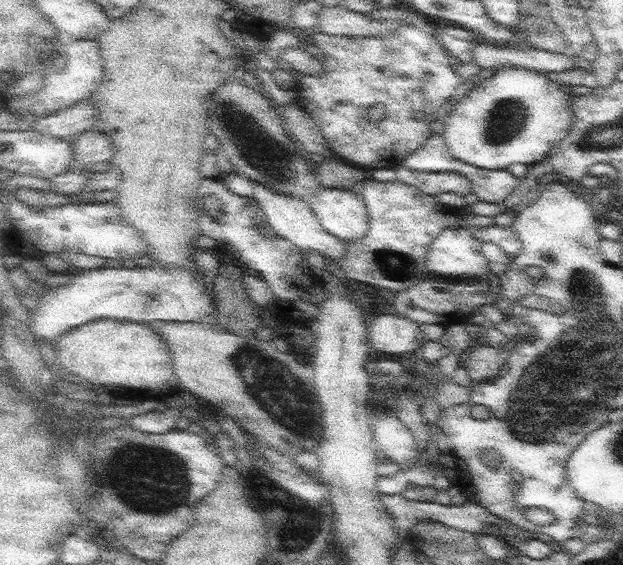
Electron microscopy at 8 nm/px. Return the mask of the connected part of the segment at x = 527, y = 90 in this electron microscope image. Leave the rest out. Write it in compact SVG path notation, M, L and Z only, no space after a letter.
M504 67L474 86L469 94L453 100L449 116L444 120L444 147L456 156L461 164L471 163L485 170L503 170L511 164L535 164L549 160L556 146L569 133L573 124L574 98L572 86L559 85L545 77L545 73L532 72L525 67Z

